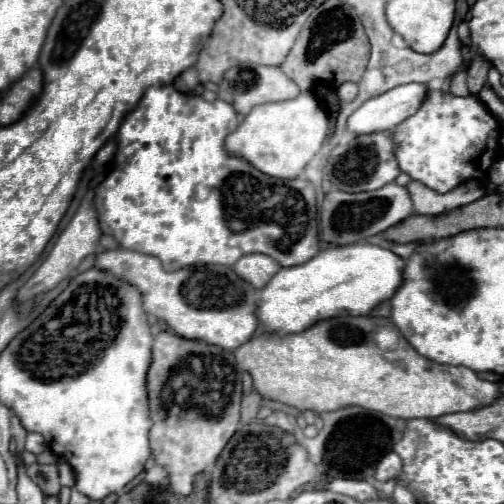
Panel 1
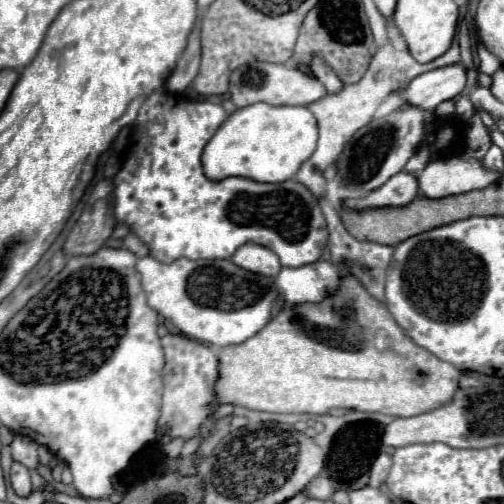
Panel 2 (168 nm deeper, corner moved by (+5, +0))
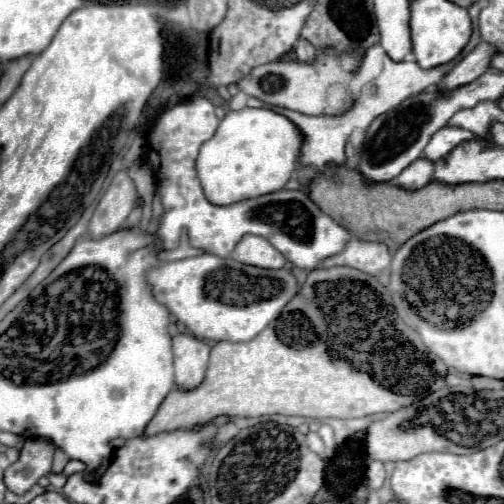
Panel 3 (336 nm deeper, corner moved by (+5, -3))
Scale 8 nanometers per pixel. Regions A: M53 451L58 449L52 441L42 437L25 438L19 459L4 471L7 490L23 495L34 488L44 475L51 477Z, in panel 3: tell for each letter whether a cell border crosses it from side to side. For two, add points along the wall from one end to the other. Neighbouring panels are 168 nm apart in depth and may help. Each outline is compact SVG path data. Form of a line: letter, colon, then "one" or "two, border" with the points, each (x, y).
A: one

